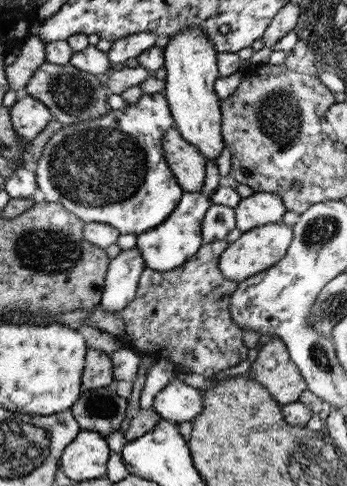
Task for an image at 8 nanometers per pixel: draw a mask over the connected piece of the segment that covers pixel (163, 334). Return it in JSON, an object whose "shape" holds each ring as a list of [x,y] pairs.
{"shape":[[[227,240],[205,243],[200,252],[190,258],[185,265],[169,272],[161,272],[146,268],[139,279],[137,294],[134,300],[122,311],[110,313],[97,305],[90,311],[86,324],[114,334],[124,347],[136,351],[147,352],[153,360],[167,359],[183,366],[191,375],[212,379],[217,373],[234,368],[247,360],[249,347],[245,345],[244,330],[234,322],[232,315],[233,294],[240,284],[226,279],[219,270],[219,259],[228,248]]]}

